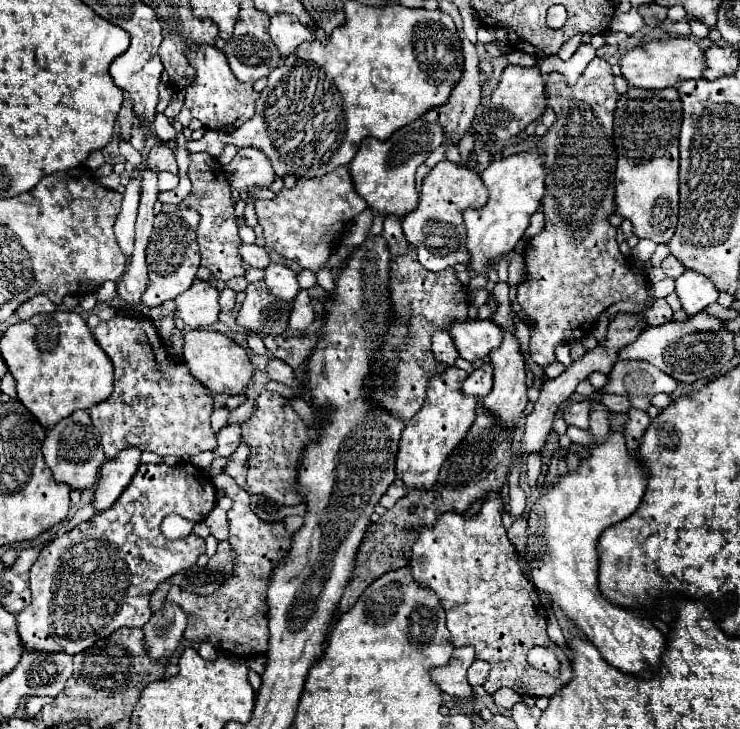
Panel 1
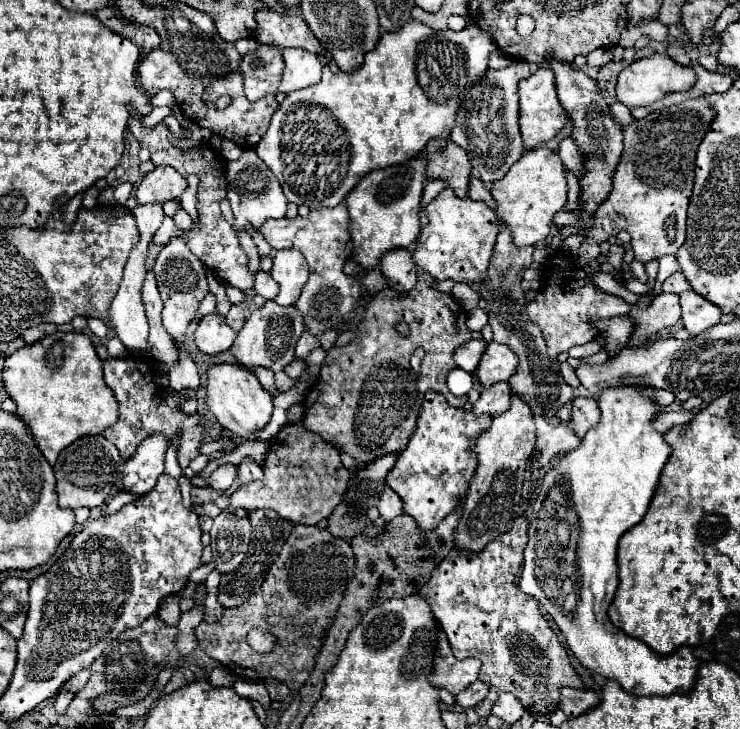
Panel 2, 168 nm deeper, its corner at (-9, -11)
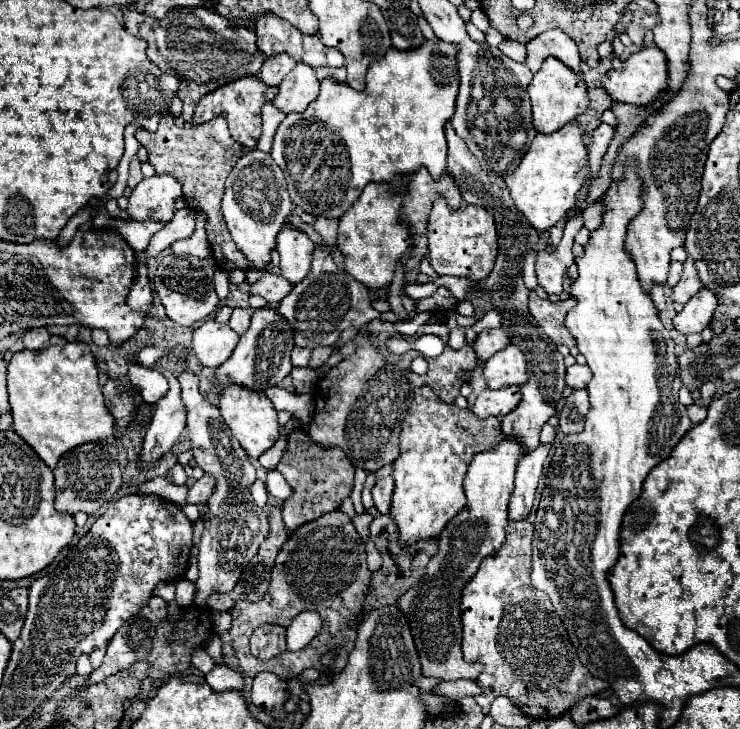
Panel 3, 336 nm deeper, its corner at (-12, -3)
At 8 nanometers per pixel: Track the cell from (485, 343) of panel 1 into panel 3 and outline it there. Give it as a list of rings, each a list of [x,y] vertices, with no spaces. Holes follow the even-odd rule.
[[[508,345],[486,361],[484,379],[490,389],[502,389],[510,385],[528,383],[526,359],[516,345]]]

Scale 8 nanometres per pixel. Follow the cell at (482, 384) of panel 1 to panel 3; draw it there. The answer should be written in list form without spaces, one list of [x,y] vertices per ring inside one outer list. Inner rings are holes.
[[[506,387],[506,389],[486,389],[482,391],[472,407],[472,413],[480,419],[486,417],[504,417],[520,403],[520,387]]]

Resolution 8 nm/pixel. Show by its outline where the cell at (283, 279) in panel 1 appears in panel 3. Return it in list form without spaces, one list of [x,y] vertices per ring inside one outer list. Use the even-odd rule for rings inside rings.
[[[284,225],[278,233],[276,249],[280,253],[280,269],[282,277],[286,277],[292,285],[302,281],[310,271],[310,261],[314,253],[314,243],[292,225]]]

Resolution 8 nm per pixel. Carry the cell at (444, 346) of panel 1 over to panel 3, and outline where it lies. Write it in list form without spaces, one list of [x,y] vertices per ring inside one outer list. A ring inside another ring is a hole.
[[[488,329],[478,335],[474,343],[474,351],[480,359],[490,359],[496,351],[502,351],[506,345],[510,345],[512,339],[508,339],[508,333],[504,329]]]

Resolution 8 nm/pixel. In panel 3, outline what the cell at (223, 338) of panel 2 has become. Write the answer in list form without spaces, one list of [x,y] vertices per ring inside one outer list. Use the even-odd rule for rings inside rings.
[[[204,321],[194,331],[192,349],[204,367],[216,369],[232,355],[238,339],[240,337],[226,323]]]

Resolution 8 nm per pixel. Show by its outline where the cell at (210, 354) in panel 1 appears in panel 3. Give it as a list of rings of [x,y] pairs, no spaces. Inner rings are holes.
[[[230,385],[220,395],[220,413],[224,423],[230,427],[232,435],[238,439],[242,449],[248,453],[250,459],[258,459],[264,451],[268,451],[280,437],[280,427],[276,421],[276,409],[272,401],[264,393],[254,393],[244,387]]]

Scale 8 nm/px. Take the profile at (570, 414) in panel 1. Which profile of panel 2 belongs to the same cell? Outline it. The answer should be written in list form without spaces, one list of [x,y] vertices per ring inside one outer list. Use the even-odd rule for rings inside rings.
[[[535,415],[535,429],[537,429],[535,447],[541,451],[539,467],[545,467],[551,461],[551,457],[559,453],[569,453],[581,445],[581,437],[575,435],[571,421],[549,425],[545,417]]]

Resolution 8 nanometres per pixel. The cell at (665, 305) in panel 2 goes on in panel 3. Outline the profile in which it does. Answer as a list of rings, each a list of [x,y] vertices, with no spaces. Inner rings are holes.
[[[688,257],[684,261],[684,273],[680,277],[680,283],[672,289],[672,295],[670,299],[676,301],[676,303],[688,303],[688,299],[692,295],[696,295],[698,291],[702,289],[702,283],[700,283],[700,277],[698,277],[698,271],[694,267],[694,259]]]

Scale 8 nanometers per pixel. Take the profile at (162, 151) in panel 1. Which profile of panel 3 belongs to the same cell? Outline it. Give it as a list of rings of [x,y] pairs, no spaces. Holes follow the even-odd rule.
[[[154,175],[142,179],[130,195],[128,213],[136,221],[170,223],[174,217],[174,203],[182,195],[182,185],[170,175]]]

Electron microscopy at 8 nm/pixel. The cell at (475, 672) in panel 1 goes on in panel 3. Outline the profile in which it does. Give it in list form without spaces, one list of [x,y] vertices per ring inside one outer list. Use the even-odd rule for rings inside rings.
[[[440,681],[432,693],[448,697],[450,701],[462,699],[462,697],[474,697],[480,693],[480,687],[476,687],[474,681]]]

